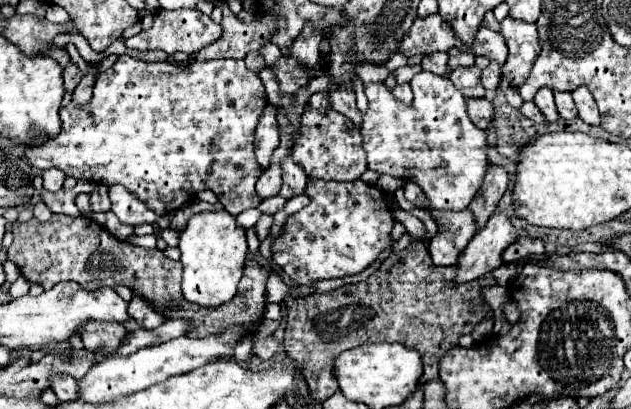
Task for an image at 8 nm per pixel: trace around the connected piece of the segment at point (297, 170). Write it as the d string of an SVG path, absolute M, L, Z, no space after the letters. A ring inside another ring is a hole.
M287 155L287 159L283 159L281 169L283 169L283 187L281 187L279 195L285 199L291 199L295 195L303 195L305 187L307 187L307 175L303 173L301 167L297 167L291 161L291 155Z

